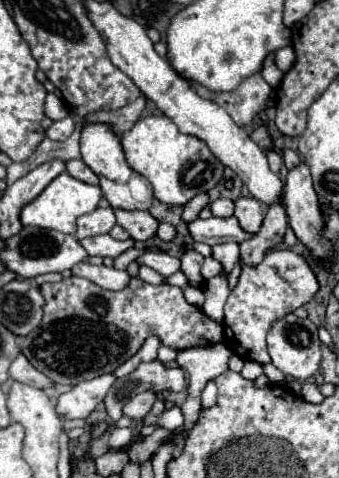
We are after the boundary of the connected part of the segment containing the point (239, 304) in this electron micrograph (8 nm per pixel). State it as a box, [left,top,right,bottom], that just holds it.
[223,250,319,364]

